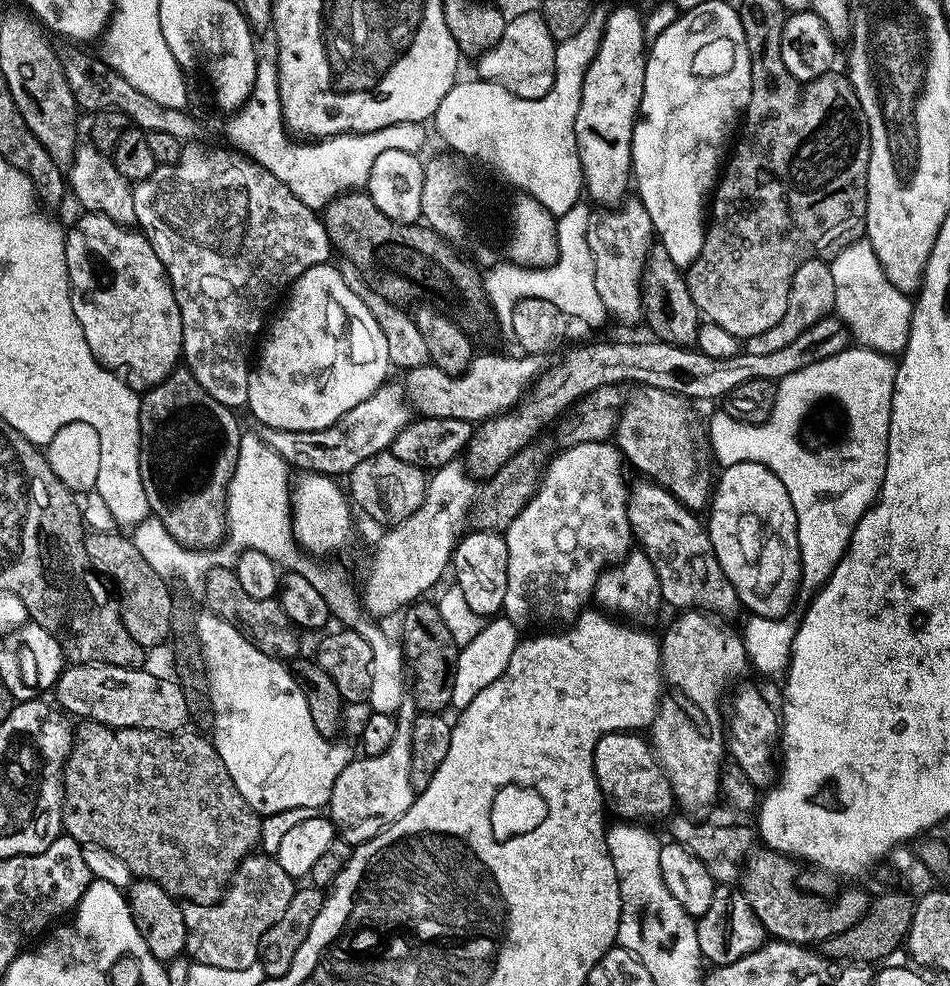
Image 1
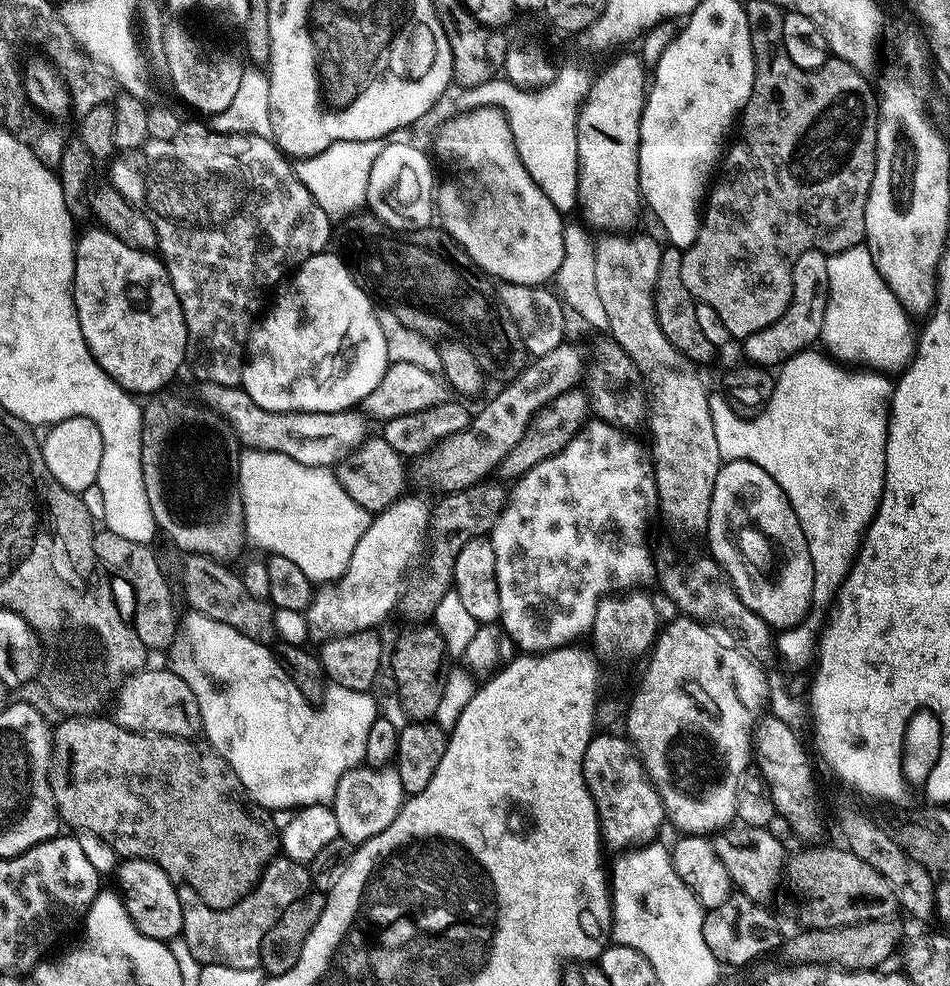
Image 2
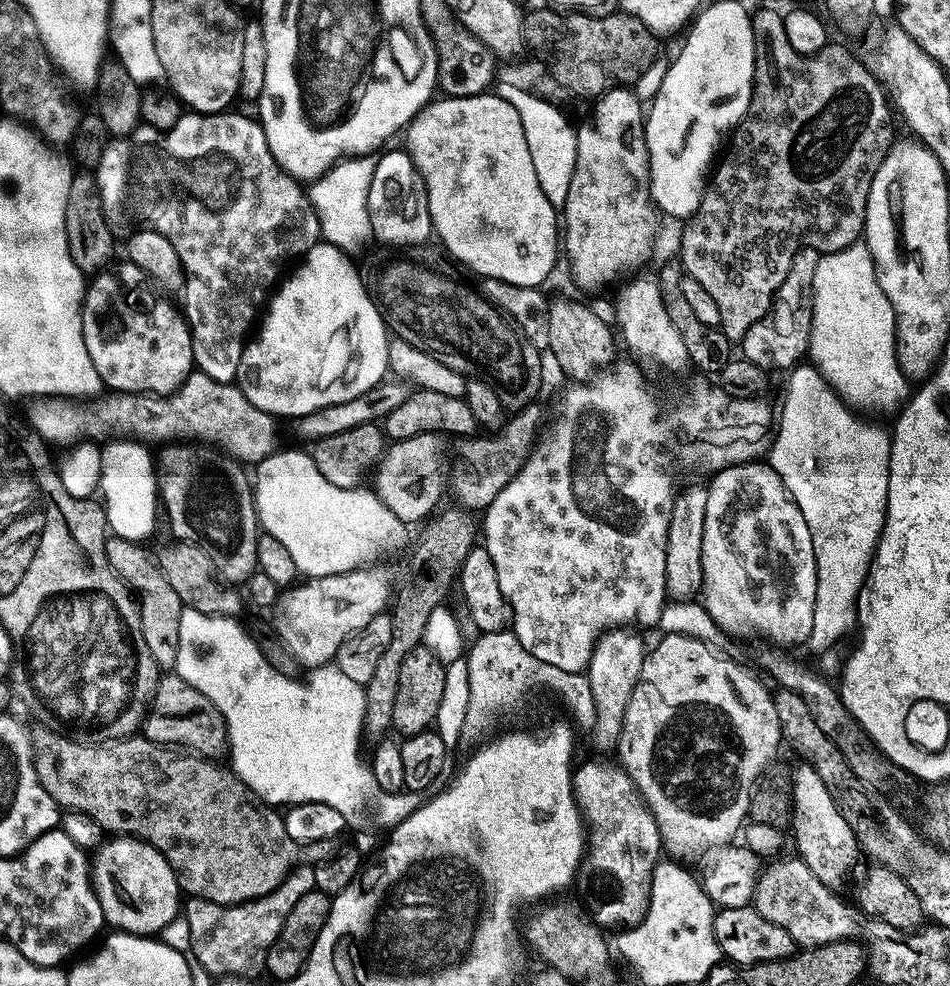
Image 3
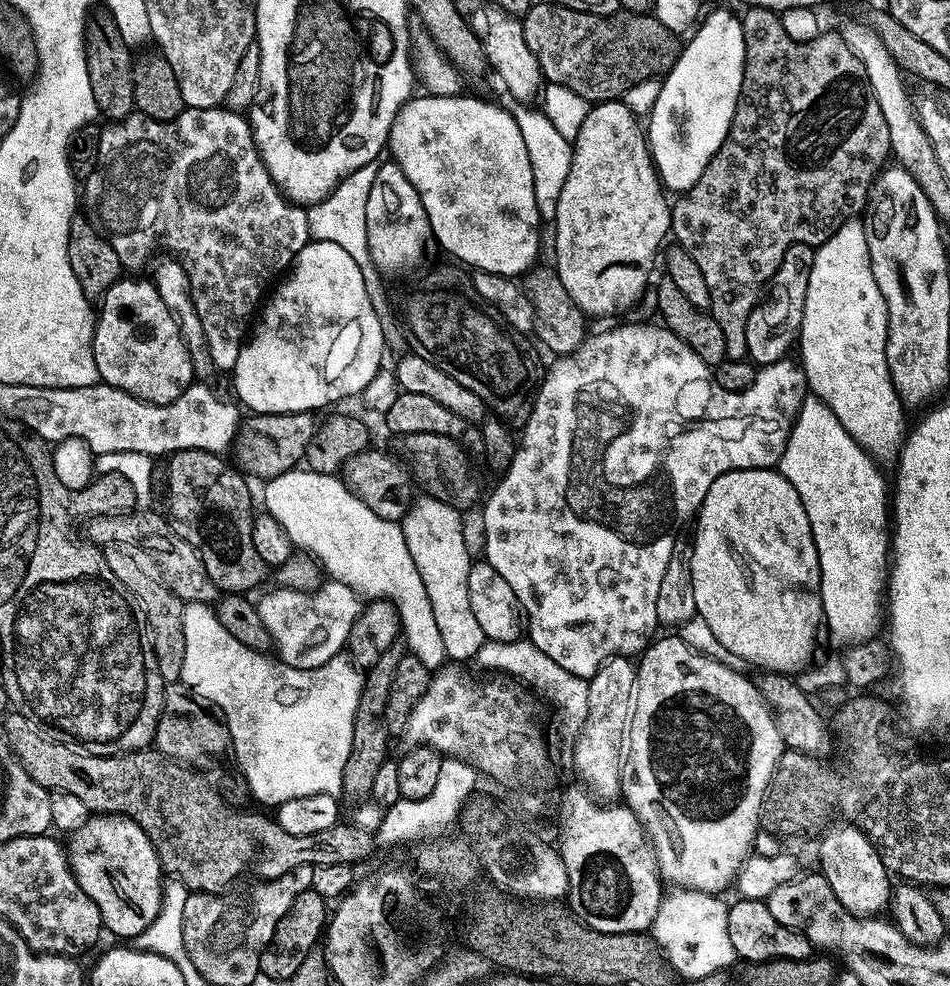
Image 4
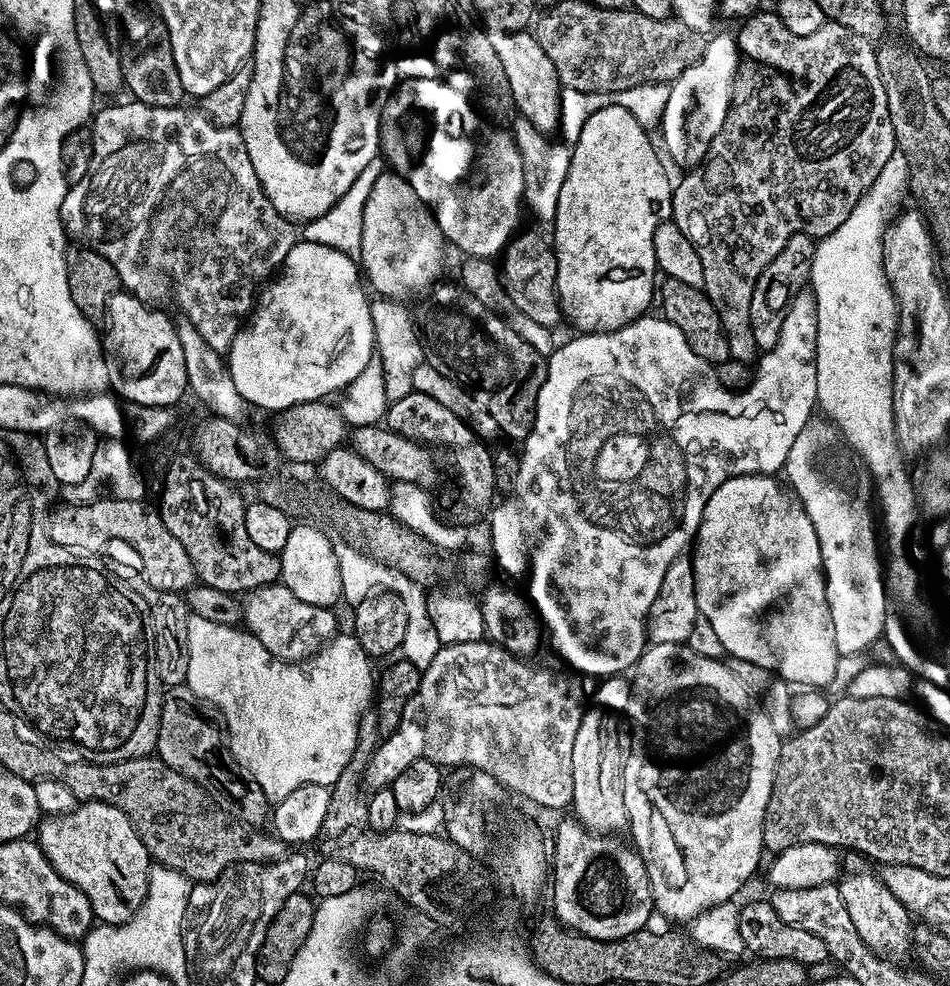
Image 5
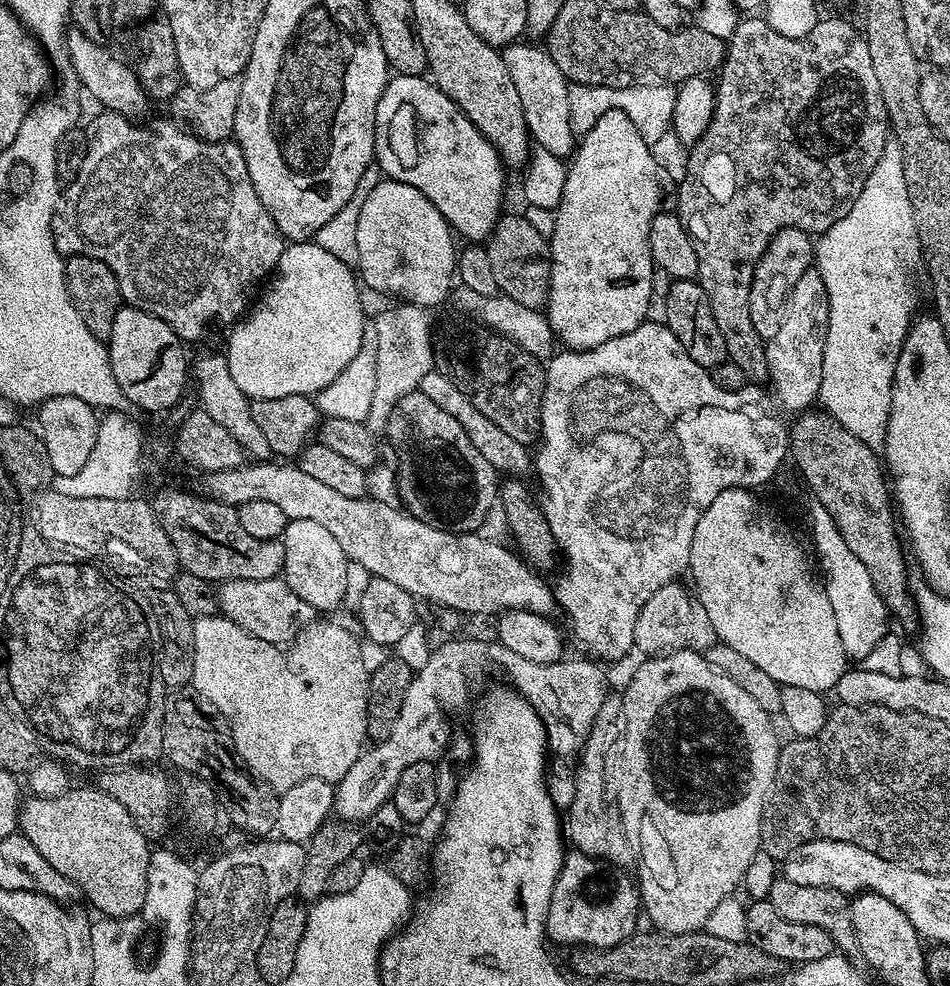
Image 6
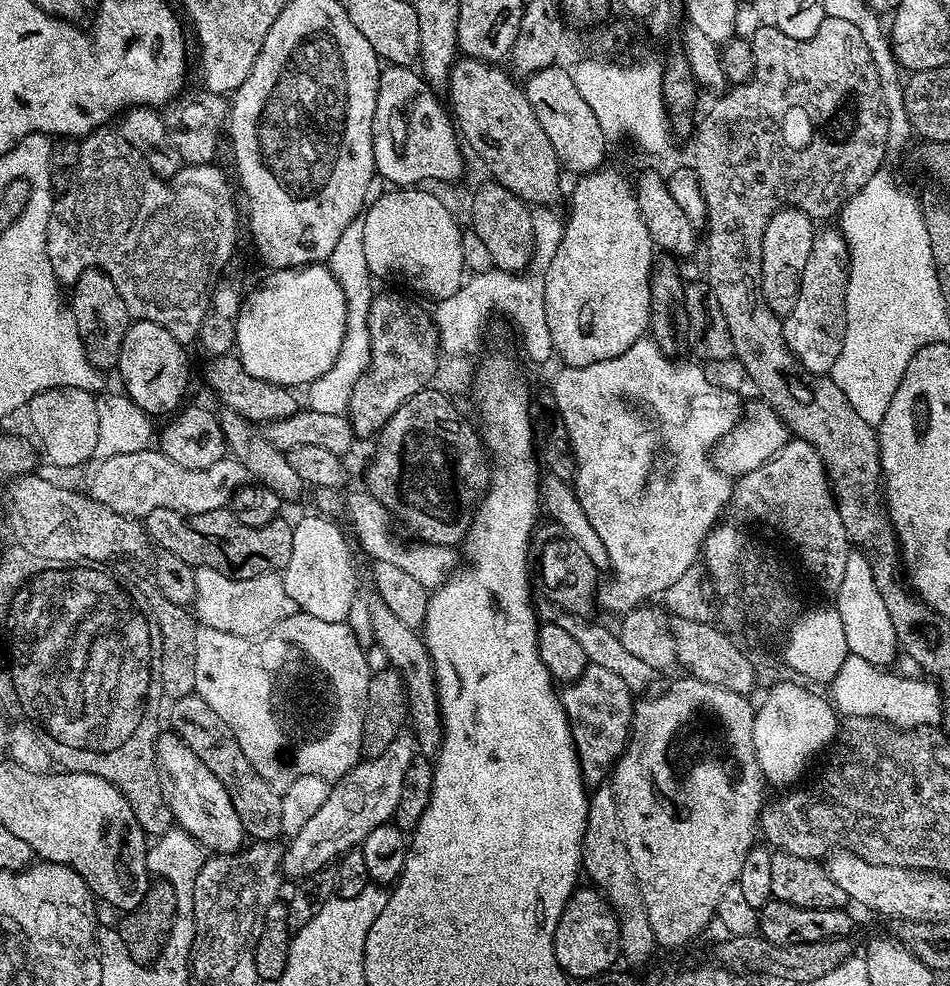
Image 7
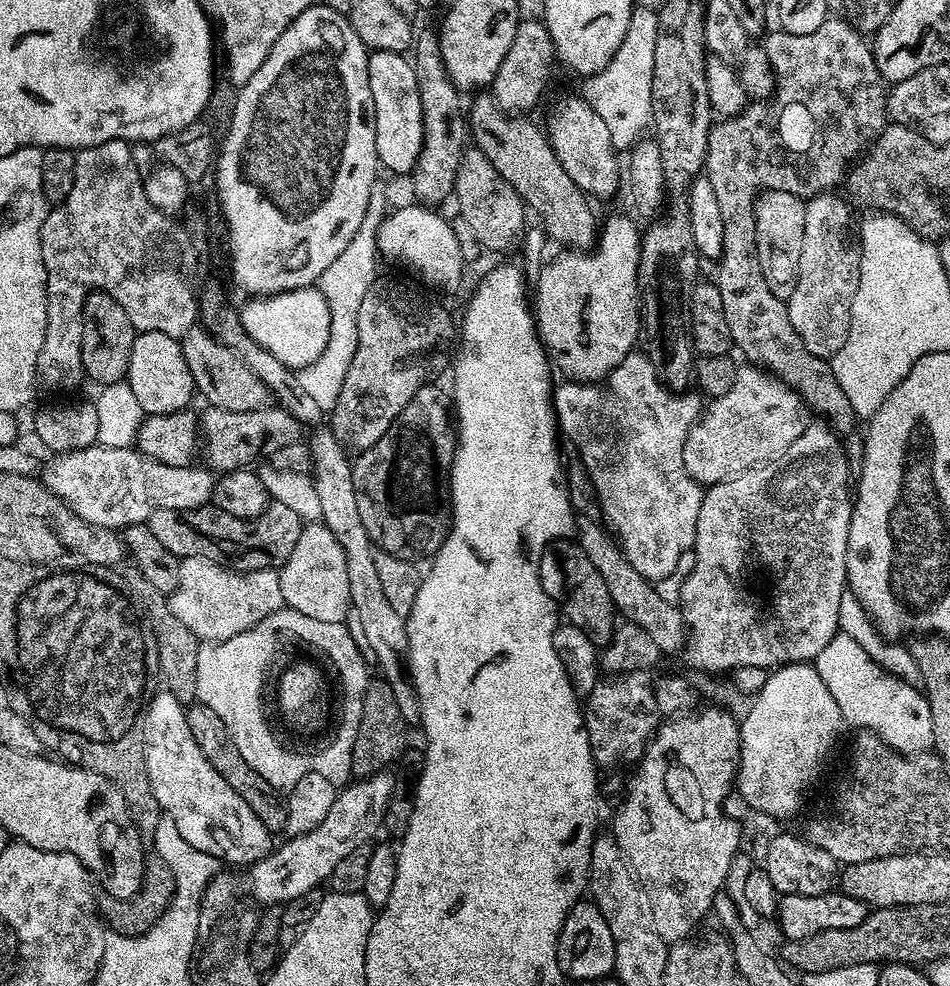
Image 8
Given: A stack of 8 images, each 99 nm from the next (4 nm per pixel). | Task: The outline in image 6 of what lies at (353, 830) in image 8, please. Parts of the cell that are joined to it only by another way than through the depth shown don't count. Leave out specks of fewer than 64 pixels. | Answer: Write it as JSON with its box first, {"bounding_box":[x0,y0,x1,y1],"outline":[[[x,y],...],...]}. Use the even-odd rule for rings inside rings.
{"bounding_box":[334,638,540,822],"outline":[[[448,638],[445,644],[436,644],[431,649],[429,662],[414,672],[410,690],[406,690],[402,710],[398,710],[398,718],[390,734],[361,752],[358,762],[354,762],[354,766],[350,766],[350,770],[346,770],[344,777],[335,785],[334,812],[339,819],[345,822],[367,821],[378,806],[391,801],[394,786],[398,786],[398,778],[402,778],[402,770],[406,770],[406,766],[414,766],[414,762],[423,760],[435,762],[445,755],[448,712],[463,710],[470,700],[476,675],[486,664],[496,664],[510,678],[509,683],[520,695],[532,688],[532,680],[540,680],[540,663],[530,662],[497,641],[454,639],[458,638]]]}

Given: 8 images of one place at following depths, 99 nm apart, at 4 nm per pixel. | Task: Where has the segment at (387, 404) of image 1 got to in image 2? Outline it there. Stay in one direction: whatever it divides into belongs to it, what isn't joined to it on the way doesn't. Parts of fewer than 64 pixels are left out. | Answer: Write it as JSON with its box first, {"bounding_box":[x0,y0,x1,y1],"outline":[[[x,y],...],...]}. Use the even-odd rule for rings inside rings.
{"bounding_box":[199,383,369,468],"outline":[[[205,383],[200,392],[199,399],[203,401],[212,411],[217,412],[223,420],[232,428],[236,439],[240,441],[245,449],[256,448],[258,451],[274,451],[278,454],[289,455],[295,462],[300,462],[308,467],[332,468],[339,465],[341,460],[346,459],[359,444],[369,439],[368,424],[369,417],[363,411],[349,410],[346,412],[270,412],[262,410],[250,394],[244,392],[243,387],[226,388],[217,384]]]}

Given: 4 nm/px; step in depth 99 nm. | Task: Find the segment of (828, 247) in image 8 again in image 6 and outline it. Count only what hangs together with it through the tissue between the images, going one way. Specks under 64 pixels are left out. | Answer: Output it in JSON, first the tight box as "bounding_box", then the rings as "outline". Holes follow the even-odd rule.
{"bounding_box":[766,267,828,414],"outline":[[[815,267],[808,268],[794,290],[788,295],[788,303],[782,318],[782,327],[774,338],[766,341],[768,349],[768,374],[776,400],[791,414],[811,409],[817,403],[822,386],[822,358],[828,333],[828,295],[824,279]]]}

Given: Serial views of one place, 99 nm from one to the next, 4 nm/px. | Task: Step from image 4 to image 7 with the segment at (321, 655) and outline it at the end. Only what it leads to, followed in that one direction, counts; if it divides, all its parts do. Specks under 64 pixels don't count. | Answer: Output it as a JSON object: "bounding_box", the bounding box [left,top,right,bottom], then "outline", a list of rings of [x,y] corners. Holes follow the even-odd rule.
{"bounding_box":[191,568,298,638],"outline":[[[209,568],[195,569],[194,594],[191,611],[203,627],[222,630],[235,636],[253,638],[274,627],[282,618],[290,618],[298,611],[283,585],[283,575],[275,572],[258,574],[250,578],[227,576]]]}

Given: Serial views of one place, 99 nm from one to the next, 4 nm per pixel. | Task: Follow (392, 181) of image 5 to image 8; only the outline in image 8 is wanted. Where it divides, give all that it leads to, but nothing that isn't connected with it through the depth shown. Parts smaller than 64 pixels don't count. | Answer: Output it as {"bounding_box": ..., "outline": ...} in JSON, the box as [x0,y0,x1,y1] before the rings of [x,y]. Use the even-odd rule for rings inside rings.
{"bounding_box":[376,202,466,288],"outline":[[[411,202],[405,208],[389,211],[377,230],[376,251],[388,260],[405,264],[412,272],[417,272],[428,284],[436,288],[456,288],[464,276],[466,262],[458,246],[451,223],[439,216],[439,211],[419,203]]]}

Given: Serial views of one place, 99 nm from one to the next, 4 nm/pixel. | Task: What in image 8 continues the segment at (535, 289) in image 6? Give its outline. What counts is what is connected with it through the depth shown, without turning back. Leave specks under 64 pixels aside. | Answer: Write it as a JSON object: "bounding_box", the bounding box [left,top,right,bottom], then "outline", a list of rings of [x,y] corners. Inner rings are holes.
{"bounding_box":[455,147,526,252],"outline":[[[465,147],[464,154],[460,157],[460,169],[456,175],[455,200],[460,207],[458,215],[466,218],[466,222],[470,222],[474,234],[478,234],[481,249],[488,251],[489,248],[492,252],[504,252],[515,240],[516,244],[521,239],[526,228],[524,222],[526,205],[514,190],[514,186],[510,186],[510,182],[502,178],[502,174],[494,168],[490,158],[486,158],[481,148]]]}

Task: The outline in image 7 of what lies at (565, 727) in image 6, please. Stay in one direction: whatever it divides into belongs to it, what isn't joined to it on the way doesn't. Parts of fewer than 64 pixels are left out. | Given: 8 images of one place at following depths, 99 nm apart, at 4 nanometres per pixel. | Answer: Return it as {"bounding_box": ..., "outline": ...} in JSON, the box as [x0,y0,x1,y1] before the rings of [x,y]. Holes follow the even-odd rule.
{"bounding_box":[561,663,635,786],"outline":[[[591,663],[584,668],[578,679],[563,688],[561,704],[572,728],[572,741],[575,743],[584,781],[590,786],[601,785],[627,748],[635,715],[633,695],[628,693],[620,675]]]}

